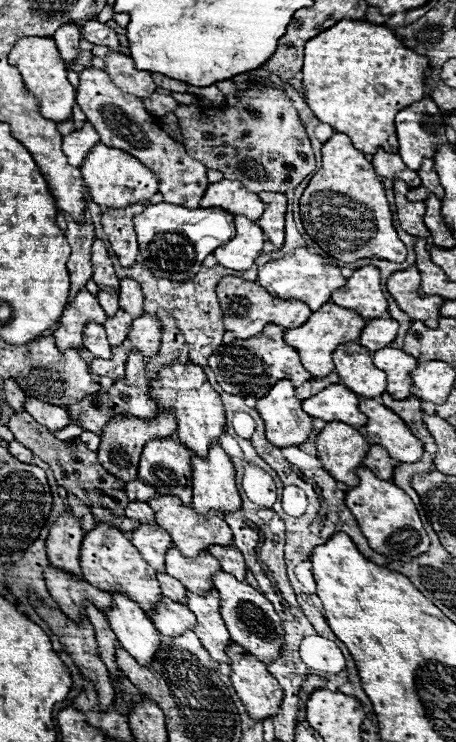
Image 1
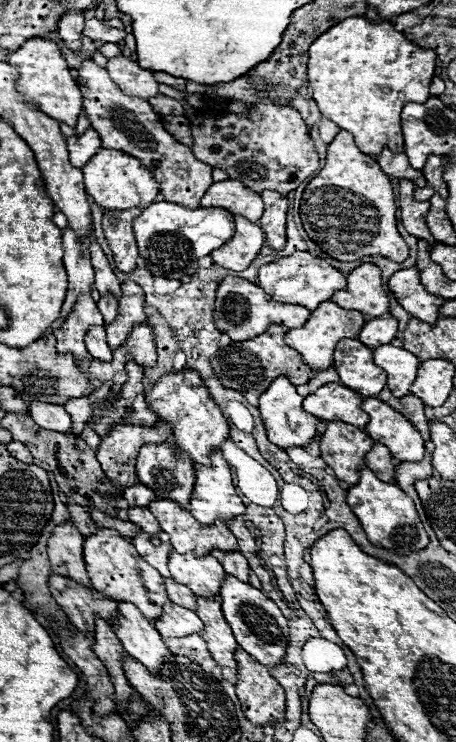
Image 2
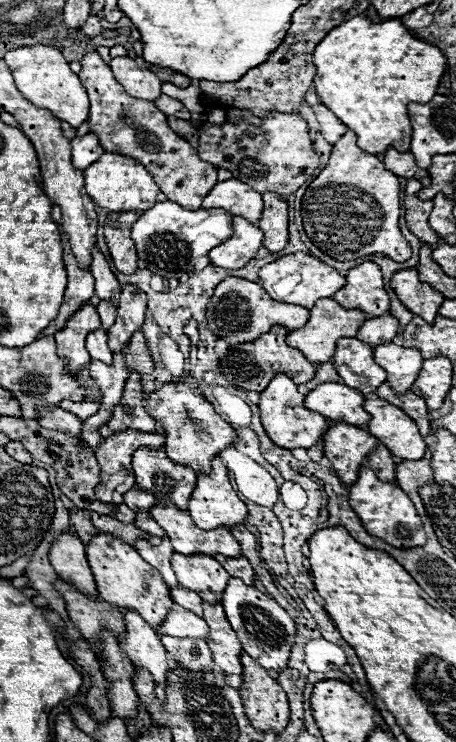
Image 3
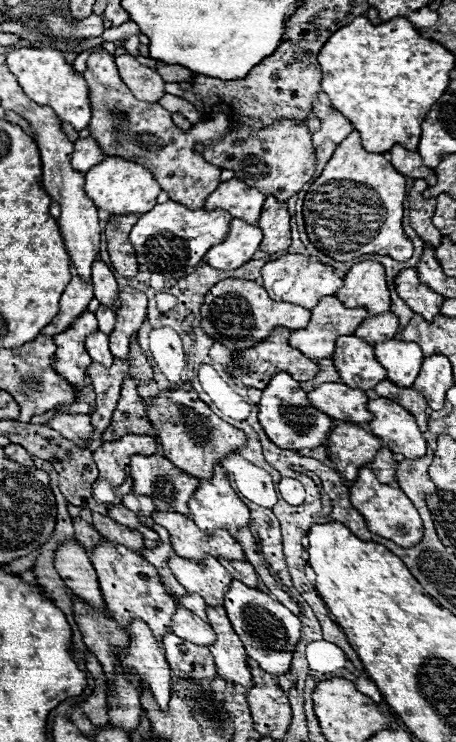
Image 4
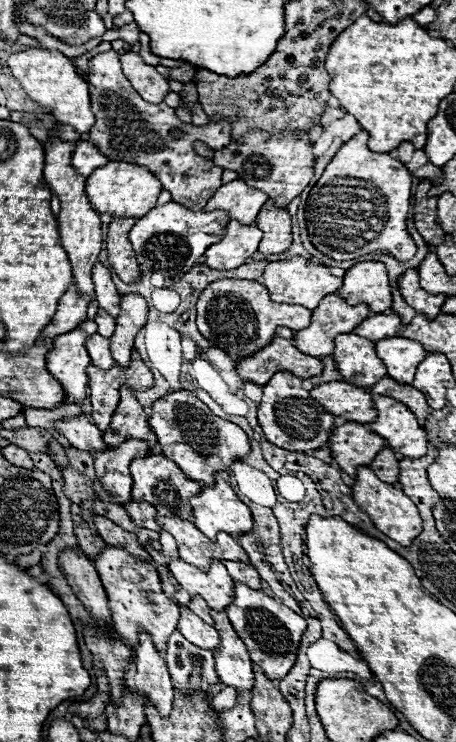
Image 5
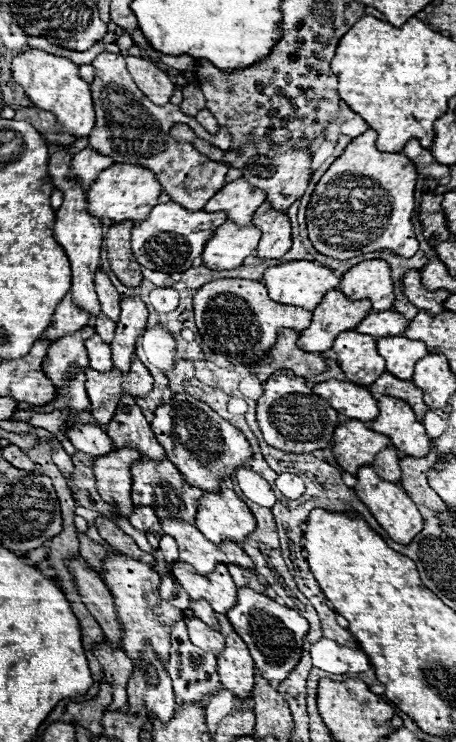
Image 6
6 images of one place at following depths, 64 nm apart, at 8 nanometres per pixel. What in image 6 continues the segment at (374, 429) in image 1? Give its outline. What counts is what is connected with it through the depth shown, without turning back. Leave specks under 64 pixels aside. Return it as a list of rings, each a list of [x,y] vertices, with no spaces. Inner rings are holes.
[[[380,396],[378,408],[380,414],[372,422],[374,432],[388,436],[392,446],[398,452],[404,452],[406,456],[418,458],[430,452],[430,438],[426,436],[424,426],[416,422],[412,408],[404,400],[392,396]]]

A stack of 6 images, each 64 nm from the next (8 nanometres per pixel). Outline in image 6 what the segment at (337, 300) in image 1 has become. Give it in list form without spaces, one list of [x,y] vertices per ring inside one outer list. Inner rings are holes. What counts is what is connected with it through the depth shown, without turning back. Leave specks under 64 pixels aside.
[[[364,260],[352,266],[340,282],[348,300],[370,300],[374,312],[384,312],[394,304],[394,286],[390,268],[384,260]]]

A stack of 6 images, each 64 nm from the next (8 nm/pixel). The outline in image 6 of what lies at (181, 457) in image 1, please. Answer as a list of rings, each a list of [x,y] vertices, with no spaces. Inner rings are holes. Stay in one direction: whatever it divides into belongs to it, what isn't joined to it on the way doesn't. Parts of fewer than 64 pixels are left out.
[[[138,460],[132,464],[132,502],[136,506],[152,506],[158,518],[178,518],[184,522],[194,522],[196,500],[204,492],[196,486],[190,486],[172,462],[164,460]]]

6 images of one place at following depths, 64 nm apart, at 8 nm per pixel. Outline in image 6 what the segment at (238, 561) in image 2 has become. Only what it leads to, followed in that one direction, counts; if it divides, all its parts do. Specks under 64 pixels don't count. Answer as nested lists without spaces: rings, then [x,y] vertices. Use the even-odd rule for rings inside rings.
[[[226,564],[228,570],[230,570],[230,576],[234,578],[236,586],[238,588],[252,588],[256,592],[264,592],[264,584],[258,582],[258,574],[254,570],[246,570],[242,566],[236,566],[236,564]]]

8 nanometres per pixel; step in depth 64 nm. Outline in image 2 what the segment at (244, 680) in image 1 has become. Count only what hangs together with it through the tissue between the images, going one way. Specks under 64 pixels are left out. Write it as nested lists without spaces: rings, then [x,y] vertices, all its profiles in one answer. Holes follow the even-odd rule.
[[[242,648],[234,650],[236,668],[236,694],[242,702],[242,710],[246,718],[256,724],[276,724],[284,718],[284,690],[282,686],[268,674],[268,668],[256,662]]]

